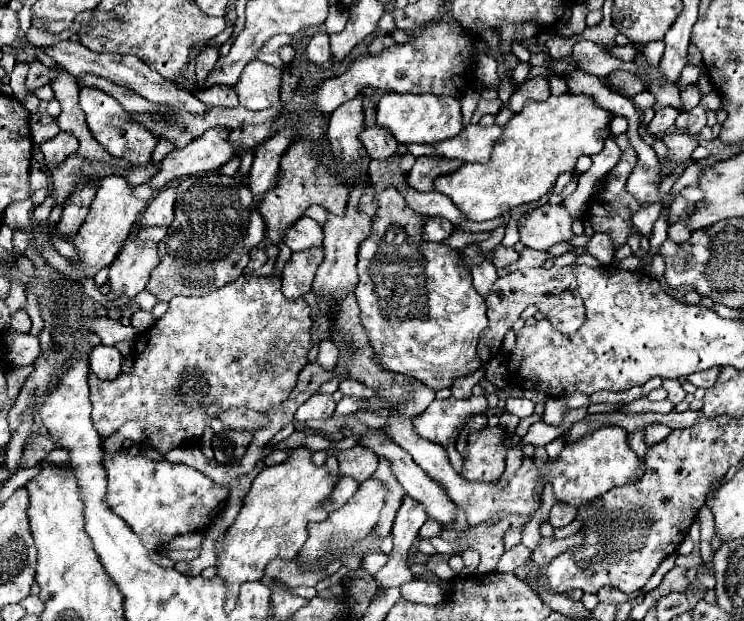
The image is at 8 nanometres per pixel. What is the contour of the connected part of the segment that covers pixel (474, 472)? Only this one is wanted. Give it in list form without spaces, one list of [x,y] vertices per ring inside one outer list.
[[[487,426],[469,436],[461,476],[469,482],[495,482],[505,468],[505,438],[507,432],[501,426]]]

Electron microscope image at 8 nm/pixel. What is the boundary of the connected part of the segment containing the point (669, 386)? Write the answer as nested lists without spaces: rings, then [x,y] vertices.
[[[663,380],[663,388],[667,390],[667,398],[673,404],[679,404],[679,402],[685,400],[685,390],[683,390],[679,380]]]

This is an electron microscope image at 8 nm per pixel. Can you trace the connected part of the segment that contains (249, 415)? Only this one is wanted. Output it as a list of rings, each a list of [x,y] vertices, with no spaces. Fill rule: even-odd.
[[[229,408],[219,418],[225,426],[237,430],[255,430],[257,426],[265,424],[265,416],[249,408]]]

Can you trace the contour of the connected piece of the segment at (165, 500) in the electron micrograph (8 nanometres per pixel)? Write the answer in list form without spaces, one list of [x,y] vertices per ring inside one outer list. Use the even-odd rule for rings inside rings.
[[[127,450],[115,454],[105,452],[103,468],[107,472],[105,502],[131,526],[149,550],[165,548],[173,536],[205,530],[229,494],[225,488],[217,486],[205,474],[187,464],[151,460],[143,452],[137,456],[131,456]]]

